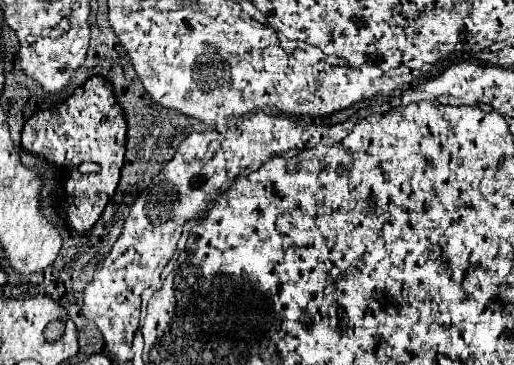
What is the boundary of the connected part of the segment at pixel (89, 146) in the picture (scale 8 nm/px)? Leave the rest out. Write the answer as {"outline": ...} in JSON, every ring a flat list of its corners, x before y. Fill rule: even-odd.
{"outline":[[102,77,88,79,74,91,62,105,48,111,38,111,26,121,22,129,22,149,42,161,52,163,62,171,64,197,58,199,58,207,66,217,66,225,84,235,100,219,106,203,112,199,120,179,120,167,124,165,126,121,122,109,116,105,112,87],[84,161,100,163,98,173,80,173,78,165]]}

